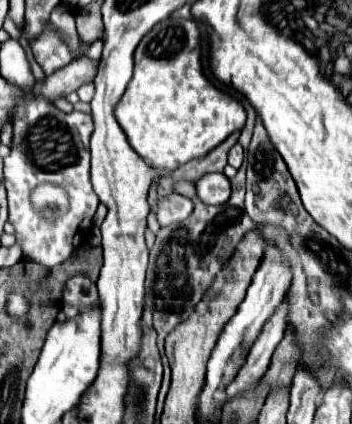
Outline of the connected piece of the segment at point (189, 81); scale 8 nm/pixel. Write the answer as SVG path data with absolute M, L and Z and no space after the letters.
M164 19L156 25L136 47L134 51L134 77L128 83L124 95L120 97L114 113L124 129L128 143L132 149L154 169L158 171L174 171L176 167L208 155L222 141L230 137L230 133L240 131L246 123L246 111L234 97L226 95L218 87L214 87L202 69L202 43L198 25L190 19Z

